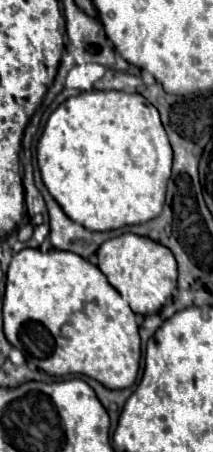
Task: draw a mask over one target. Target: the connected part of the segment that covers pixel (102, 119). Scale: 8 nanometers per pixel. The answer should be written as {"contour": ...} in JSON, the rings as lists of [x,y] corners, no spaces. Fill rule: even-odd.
{"contour":[[[90,91],[66,99],[50,115],[36,151],[46,189],[62,211],[88,231],[112,231],[146,223],[158,217],[164,207],[164,193],[172,167],[172,149],[156,107],[138,93]]]}

